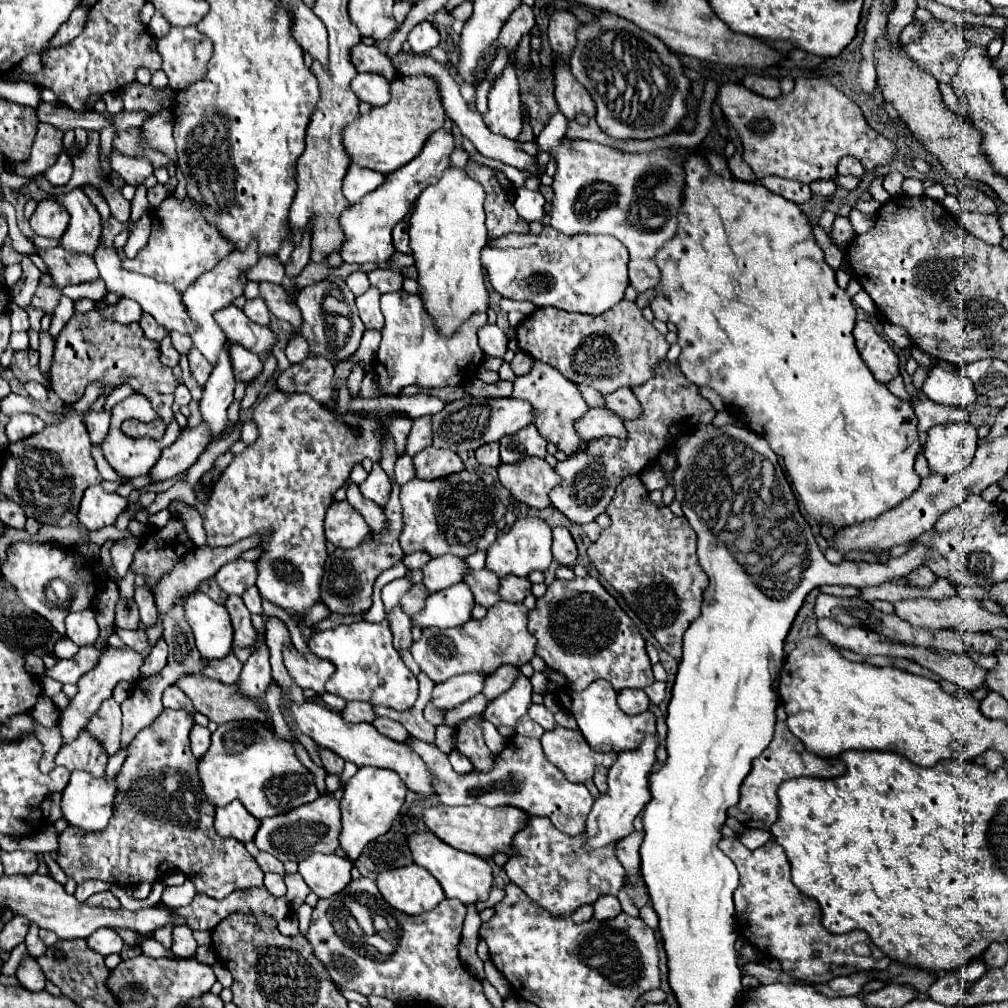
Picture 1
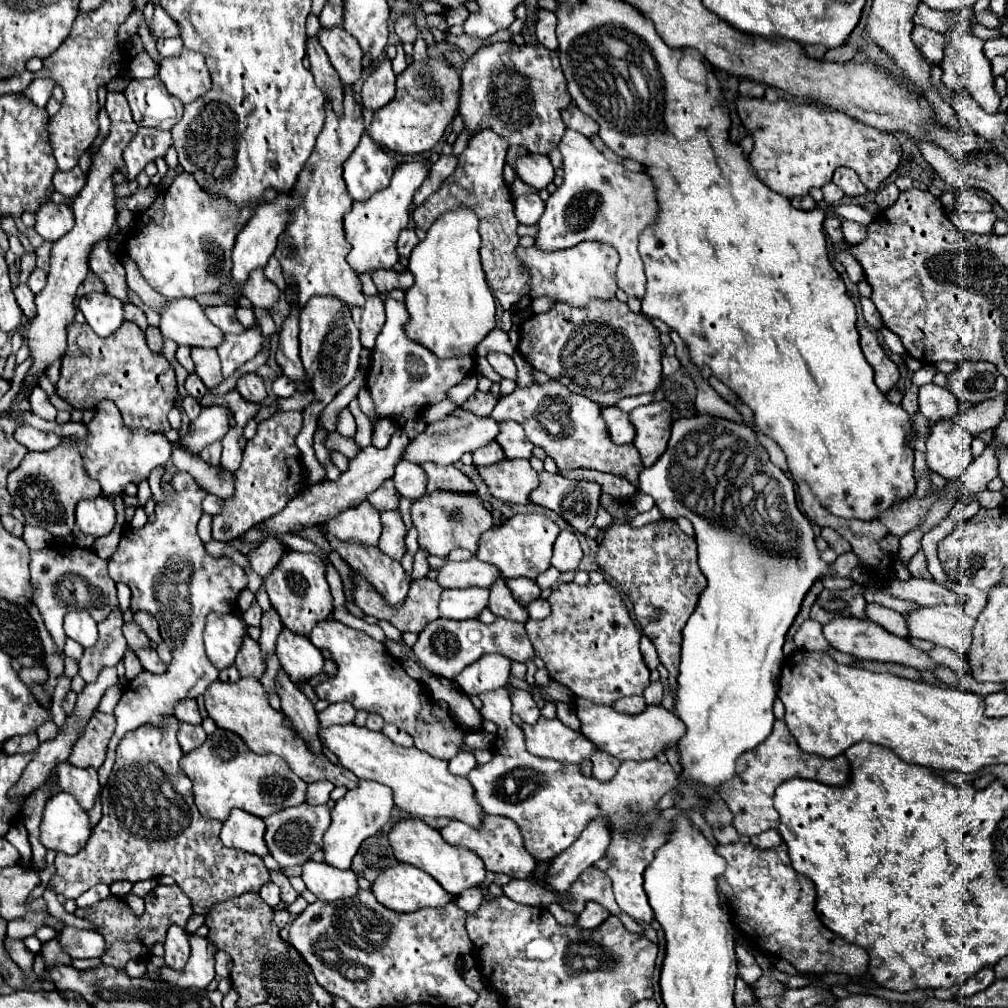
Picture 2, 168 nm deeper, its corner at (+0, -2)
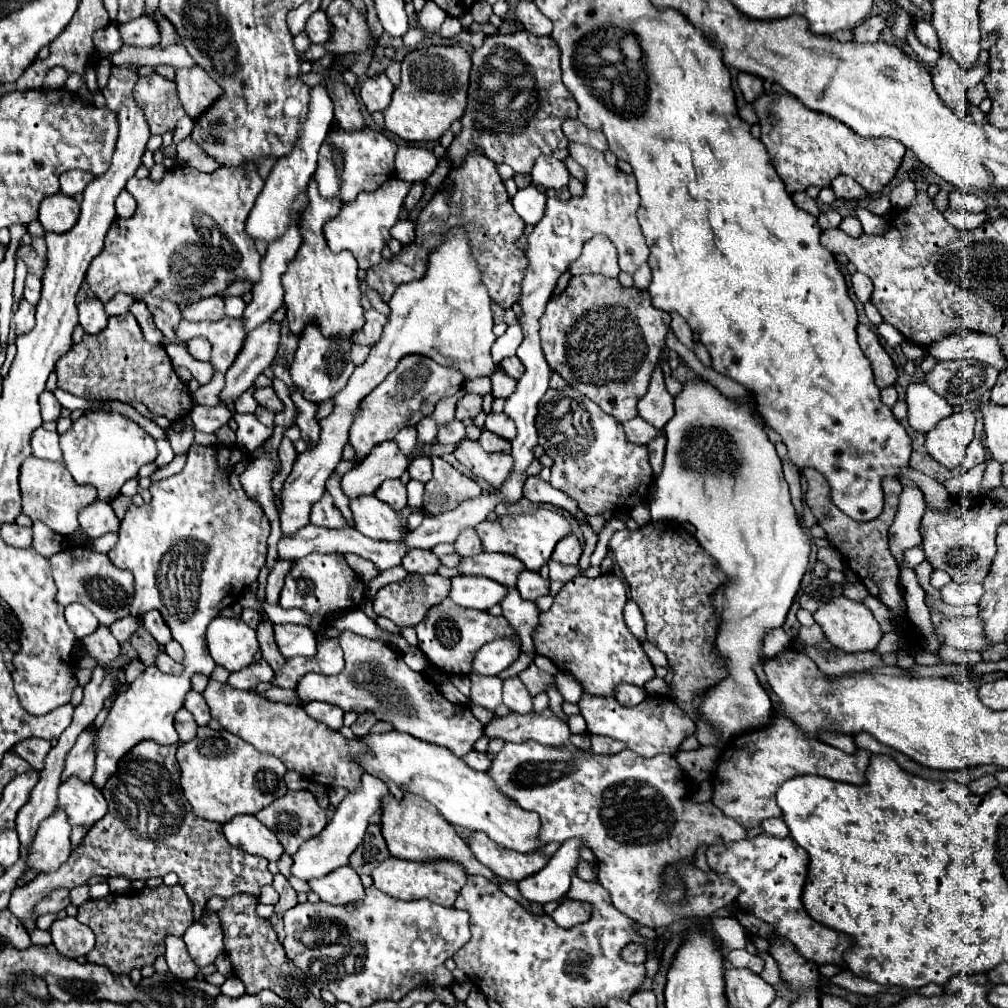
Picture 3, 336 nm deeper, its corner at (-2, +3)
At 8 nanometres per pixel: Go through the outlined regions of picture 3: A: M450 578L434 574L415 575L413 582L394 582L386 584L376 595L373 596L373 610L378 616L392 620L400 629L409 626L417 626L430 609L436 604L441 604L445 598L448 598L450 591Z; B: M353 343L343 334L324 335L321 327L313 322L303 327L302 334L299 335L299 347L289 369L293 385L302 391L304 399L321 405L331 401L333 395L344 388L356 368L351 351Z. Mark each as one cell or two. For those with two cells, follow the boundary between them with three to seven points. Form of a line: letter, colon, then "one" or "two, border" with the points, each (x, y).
A: one
B: one

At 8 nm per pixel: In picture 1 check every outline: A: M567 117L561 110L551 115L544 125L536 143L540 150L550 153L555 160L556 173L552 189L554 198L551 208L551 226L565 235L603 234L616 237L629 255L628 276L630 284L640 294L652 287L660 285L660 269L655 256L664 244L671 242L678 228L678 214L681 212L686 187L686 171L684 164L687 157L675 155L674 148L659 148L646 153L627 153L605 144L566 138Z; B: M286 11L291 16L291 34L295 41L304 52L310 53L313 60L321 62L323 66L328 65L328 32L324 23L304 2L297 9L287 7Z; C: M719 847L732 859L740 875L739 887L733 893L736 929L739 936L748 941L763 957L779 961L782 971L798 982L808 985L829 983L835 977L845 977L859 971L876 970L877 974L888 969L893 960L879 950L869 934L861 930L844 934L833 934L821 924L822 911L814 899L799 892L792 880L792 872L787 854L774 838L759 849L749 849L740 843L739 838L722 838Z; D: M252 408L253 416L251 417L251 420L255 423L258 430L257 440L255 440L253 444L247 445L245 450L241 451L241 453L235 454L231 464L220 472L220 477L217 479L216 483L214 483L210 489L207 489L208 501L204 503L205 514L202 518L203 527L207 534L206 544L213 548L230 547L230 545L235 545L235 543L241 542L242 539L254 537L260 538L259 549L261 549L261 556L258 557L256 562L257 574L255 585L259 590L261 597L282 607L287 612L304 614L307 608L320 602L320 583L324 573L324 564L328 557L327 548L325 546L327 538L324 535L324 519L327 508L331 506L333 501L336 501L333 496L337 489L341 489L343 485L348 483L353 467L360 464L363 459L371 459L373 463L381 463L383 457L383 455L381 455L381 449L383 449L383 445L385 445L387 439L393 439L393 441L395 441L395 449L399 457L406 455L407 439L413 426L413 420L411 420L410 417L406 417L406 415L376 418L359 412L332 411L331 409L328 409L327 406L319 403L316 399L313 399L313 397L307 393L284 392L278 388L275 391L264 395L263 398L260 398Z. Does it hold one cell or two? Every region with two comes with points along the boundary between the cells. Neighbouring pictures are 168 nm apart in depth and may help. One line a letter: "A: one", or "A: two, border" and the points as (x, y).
A: one
B: one
C: one
D: one

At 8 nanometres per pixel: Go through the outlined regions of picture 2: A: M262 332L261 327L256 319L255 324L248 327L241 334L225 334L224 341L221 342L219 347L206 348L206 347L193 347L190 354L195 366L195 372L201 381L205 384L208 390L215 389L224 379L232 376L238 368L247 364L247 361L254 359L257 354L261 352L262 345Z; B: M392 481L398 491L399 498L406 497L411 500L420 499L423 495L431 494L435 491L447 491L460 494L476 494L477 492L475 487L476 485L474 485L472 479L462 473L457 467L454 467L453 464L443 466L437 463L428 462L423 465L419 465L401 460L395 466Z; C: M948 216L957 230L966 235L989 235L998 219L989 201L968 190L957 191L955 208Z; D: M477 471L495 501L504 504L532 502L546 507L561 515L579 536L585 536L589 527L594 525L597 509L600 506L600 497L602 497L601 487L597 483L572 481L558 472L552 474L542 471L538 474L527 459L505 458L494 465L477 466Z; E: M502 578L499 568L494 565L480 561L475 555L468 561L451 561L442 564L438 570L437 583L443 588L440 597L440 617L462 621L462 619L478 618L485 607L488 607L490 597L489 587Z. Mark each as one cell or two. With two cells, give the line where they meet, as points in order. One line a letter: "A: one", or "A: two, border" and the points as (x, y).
A: two, border (216, 347), (216, 353), (221, 364), (221, 374), (224, 378)
B: two, border (421, 465), (427, 477), (426, 493)
C: two, border (954, 210), (973, 211), (991, 211)
D: two, border (539, 474), (538, 483), (528, 496), (529, 501)
E: two, border (487, 588), (471, 586), (447, 587), (444, 589)

